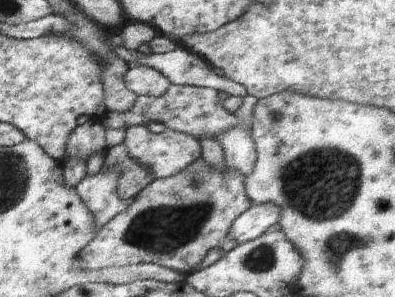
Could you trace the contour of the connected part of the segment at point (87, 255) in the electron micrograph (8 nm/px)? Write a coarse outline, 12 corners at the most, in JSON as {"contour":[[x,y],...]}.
{"contour":[[203,158],[153,179],[79,252],[81,270],[185,275],[252,205]]}

